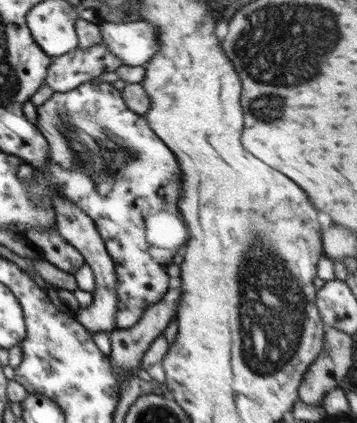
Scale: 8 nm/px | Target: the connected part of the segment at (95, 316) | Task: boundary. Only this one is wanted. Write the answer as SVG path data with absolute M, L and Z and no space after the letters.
M52 190L49 196L51 197L51 204L55 211L55 225L57 226L58 233L61 233L62 237L83 255L85 263L92 268L96 282L95 290L92 293L92 304L85 309L77 310L75 317L90 334L96 334L98 332L108 334L113 332L117 329L115 313L118 303L115 263L104 248L102 236L96 229L94 220L75 203L72 203L64 194Z

